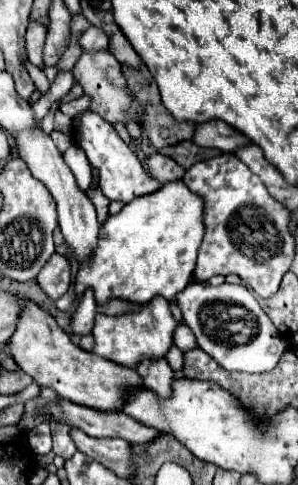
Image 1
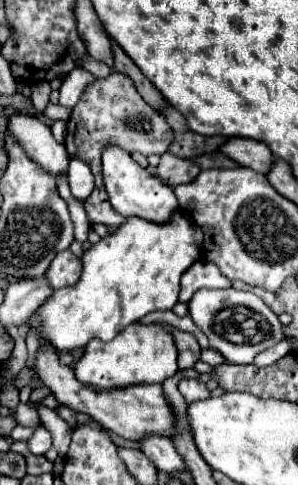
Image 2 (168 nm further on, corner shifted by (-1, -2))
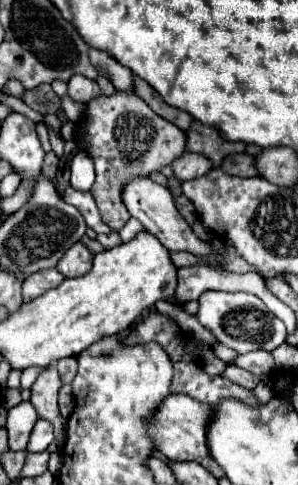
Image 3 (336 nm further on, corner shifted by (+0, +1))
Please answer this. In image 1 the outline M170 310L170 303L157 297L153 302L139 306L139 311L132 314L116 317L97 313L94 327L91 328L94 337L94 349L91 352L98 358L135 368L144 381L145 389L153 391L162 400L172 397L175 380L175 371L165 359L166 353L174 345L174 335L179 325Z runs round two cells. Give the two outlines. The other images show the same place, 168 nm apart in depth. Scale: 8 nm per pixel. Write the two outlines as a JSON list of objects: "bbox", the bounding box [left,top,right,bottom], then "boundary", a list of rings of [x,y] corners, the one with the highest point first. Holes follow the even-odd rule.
[{"bbox":[91,297,179,368],"boundary":[[[157,297],[153,302],[139,306],[139,311],[132,314],[116,317],[97,313],[94,327],[91,328],[94,337],[94,349],[91,352],[98,355],[98,358],[131,368],[139,366],[141,362],[157,362],[166,358],[166,353],[174,345],[174,335],[179,325],[170,310],[170,303]]]},{"bbox":[135,358,175,399],"boundary":[[[165,358],[157,362],[145,361],[135,367],[138,375],[142,377],[146,390],[153,391],[158,399],[170,399],[173,394],[175,371],[168,365]]]}]

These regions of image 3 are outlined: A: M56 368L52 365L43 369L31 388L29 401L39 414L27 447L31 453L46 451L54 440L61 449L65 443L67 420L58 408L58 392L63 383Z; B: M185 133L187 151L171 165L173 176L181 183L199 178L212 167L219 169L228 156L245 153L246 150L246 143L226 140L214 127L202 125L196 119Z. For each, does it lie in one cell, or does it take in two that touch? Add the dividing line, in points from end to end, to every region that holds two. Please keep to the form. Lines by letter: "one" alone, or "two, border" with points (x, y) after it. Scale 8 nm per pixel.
A: two, border (39, 419), (43, 418), (52, 425), (55, 439)
B: two, border (187, 151), (202, 153), (213, 166)

